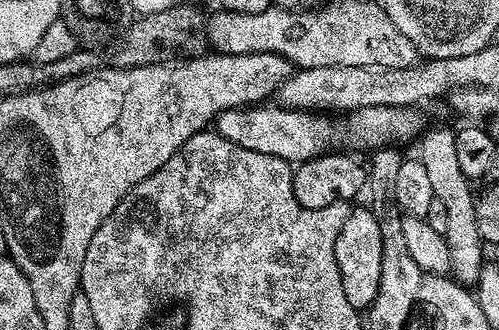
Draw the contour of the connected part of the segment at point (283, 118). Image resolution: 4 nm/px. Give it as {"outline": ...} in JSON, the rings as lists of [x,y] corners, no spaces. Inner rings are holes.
{"outline":[[[268,107],[227,109],[216,118],[215,132],[238,147],[246,147],[250,151],[259,153],[269,153],[289,163],[313,161],[333,148],[332,140],[336,137],[333,127],[324,121],[319,121],[311,112],[293,111],[288,107],[264,108]]]}

